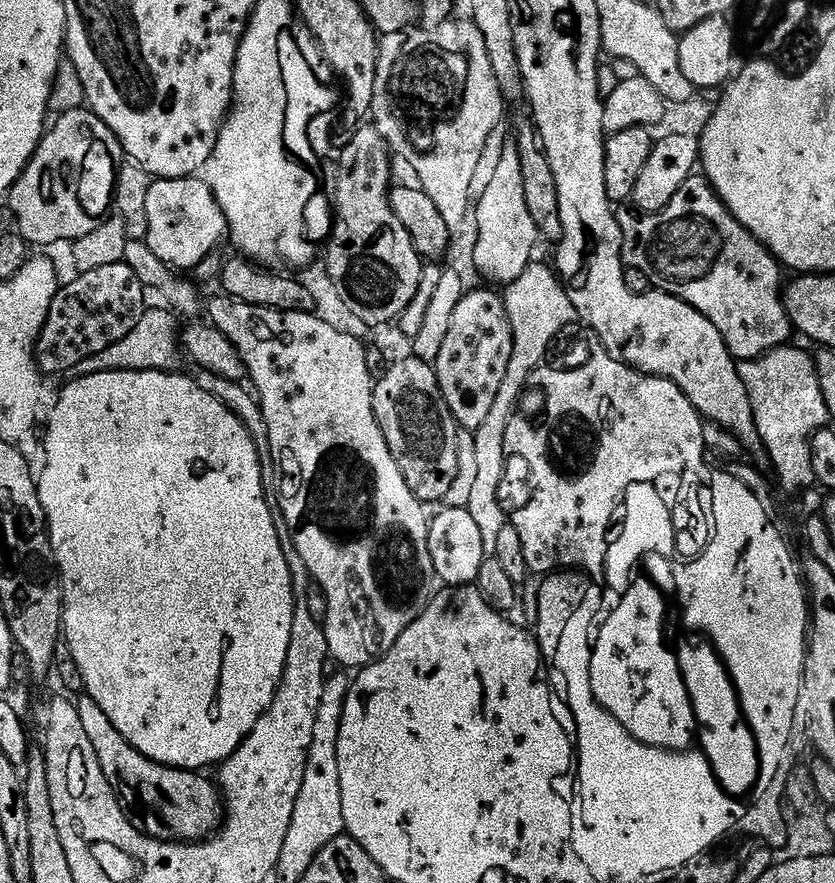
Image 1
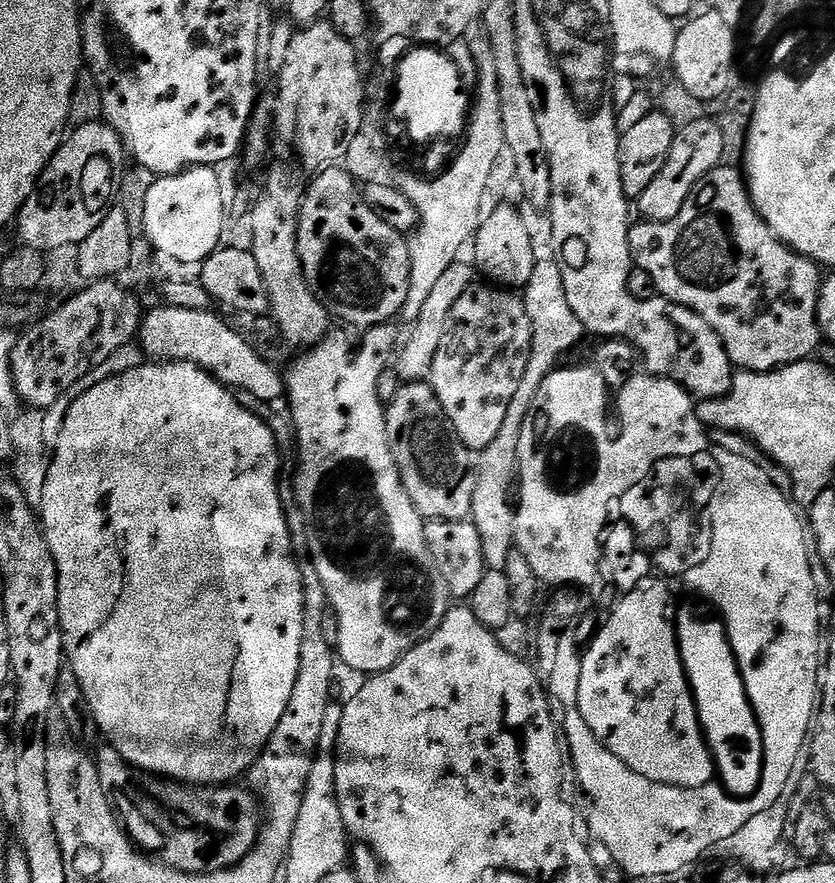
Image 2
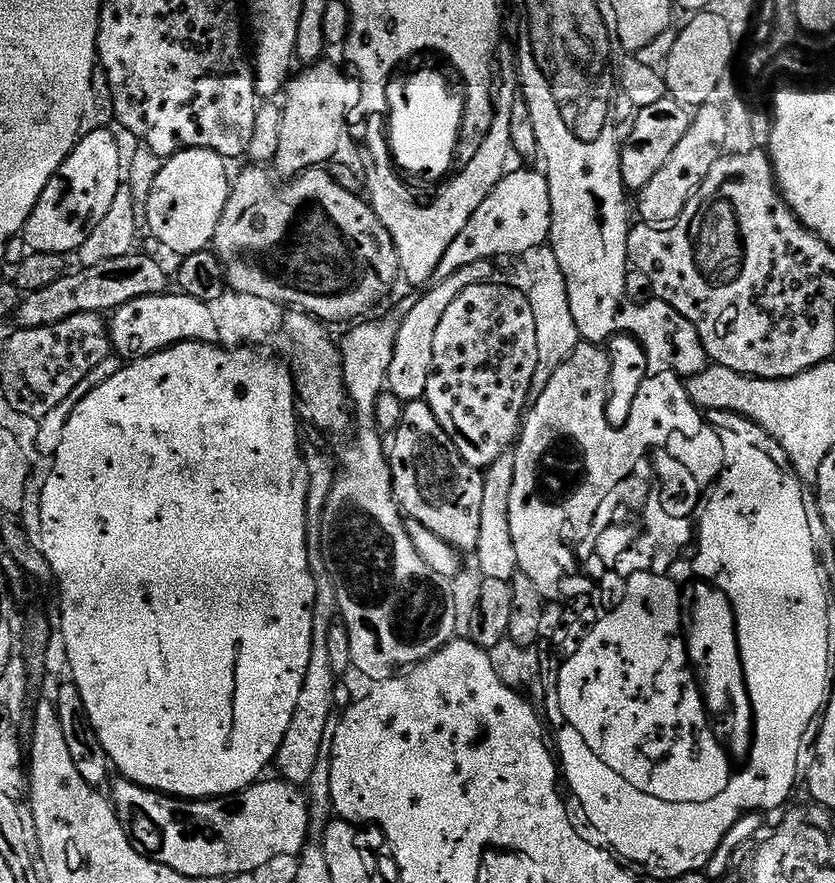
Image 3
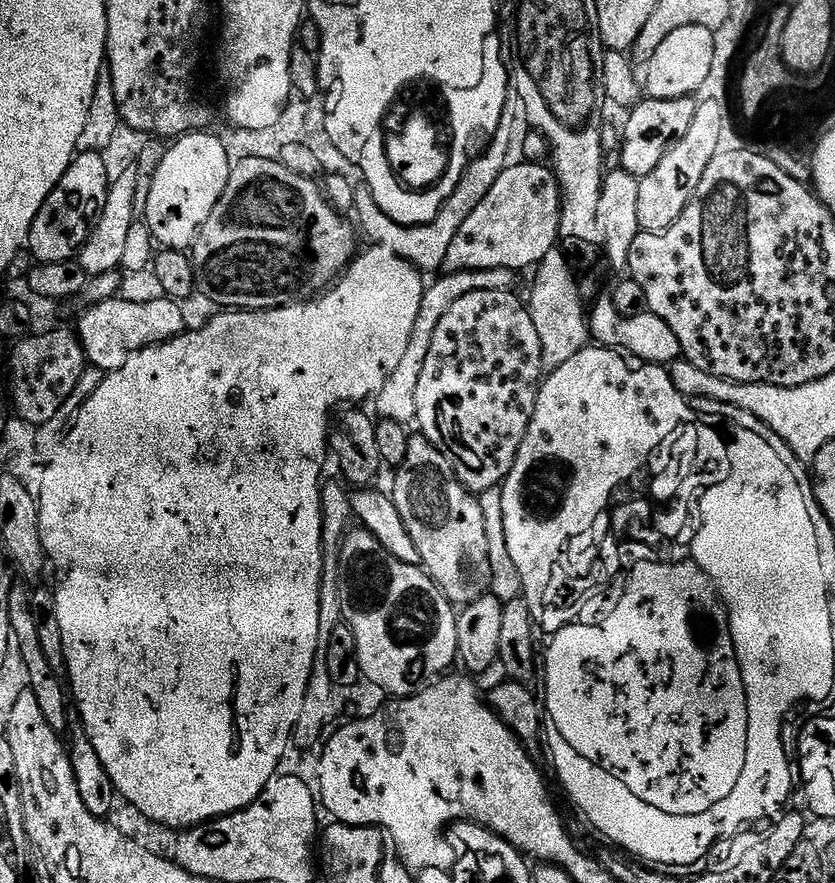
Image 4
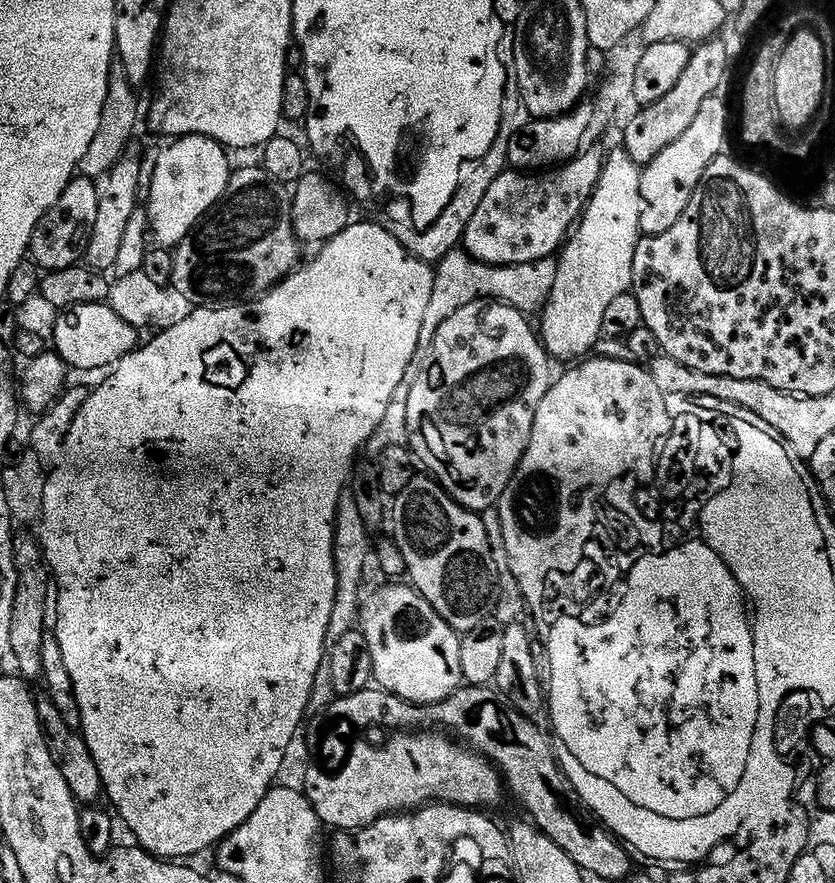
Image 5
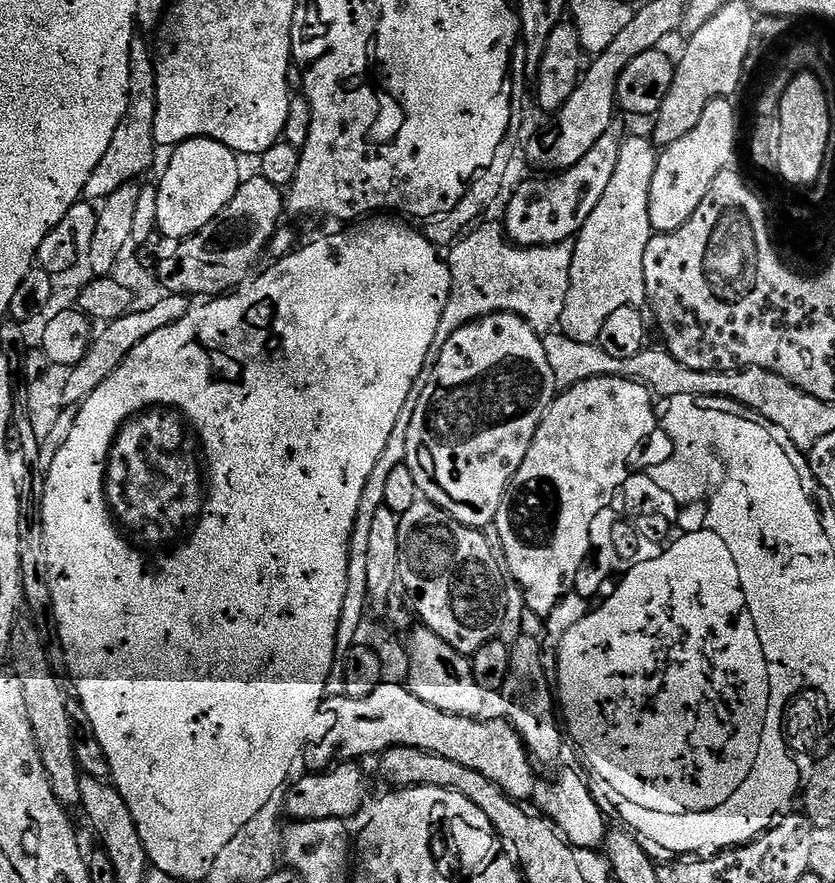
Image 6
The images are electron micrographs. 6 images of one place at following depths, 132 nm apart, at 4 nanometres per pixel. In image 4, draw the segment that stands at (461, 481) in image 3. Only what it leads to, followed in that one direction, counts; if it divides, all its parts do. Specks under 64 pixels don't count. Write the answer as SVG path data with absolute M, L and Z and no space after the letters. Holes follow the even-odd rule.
M416 434L410 439L405 461L395 469L394 474L396 481L390 487L390 495L398 506L398 514L402 514L402 522L406 522L406 530L410 530L414 546L418 546L420 564L424 571L442 589L453 606L472 604L478 598L489 595L491 568L490 558L487 557L482 506L479 499L460 481L458 474L452 469L452 461L423 434Z

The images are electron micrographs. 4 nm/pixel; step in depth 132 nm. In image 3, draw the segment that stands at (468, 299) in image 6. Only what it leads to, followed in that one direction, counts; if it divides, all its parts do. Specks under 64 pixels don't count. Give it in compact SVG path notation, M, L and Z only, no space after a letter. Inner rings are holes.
M491 259L465 266L440 284L432 284L427 289L429 292L420 301L417 299L413 303L412 309L404 315L404 321L398 330L398 338L394 346L394 358L390 362L386 377L387 391L394 393L403 402L424 399L424 391L432 373L434 334L438 330L438 322L442 322L442 314L446 314L450 302L454 302L454 298L458 298L458 294L462 294L462 290L466 290L466 286L491 281L493 279L492 266L494 264Z

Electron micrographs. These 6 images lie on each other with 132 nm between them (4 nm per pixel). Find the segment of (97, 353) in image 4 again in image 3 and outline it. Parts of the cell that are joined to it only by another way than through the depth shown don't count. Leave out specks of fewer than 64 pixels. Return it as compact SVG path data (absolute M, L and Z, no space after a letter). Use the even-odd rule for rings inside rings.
M183 294L168 295L131 300L111 313L110 348L121 361L131 362L141 356L151 356L153 352L171 348L174 344L212 342L217 339L207 303Z

